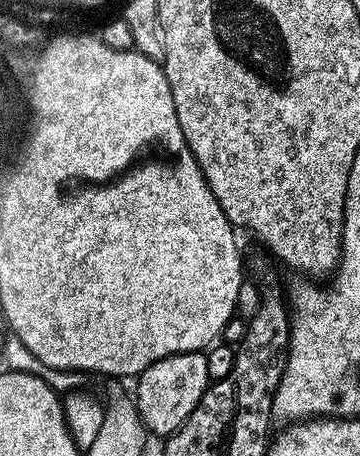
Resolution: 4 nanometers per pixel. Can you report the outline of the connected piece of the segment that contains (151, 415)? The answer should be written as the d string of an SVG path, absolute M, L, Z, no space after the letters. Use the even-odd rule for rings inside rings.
M202 351L169 355L148 365L148 369L144 369L136 379L138 413L146 431L156 437L171 435L186 420L188 413L196 409L200 397L204 397L211 382L208 377L208 361Z

